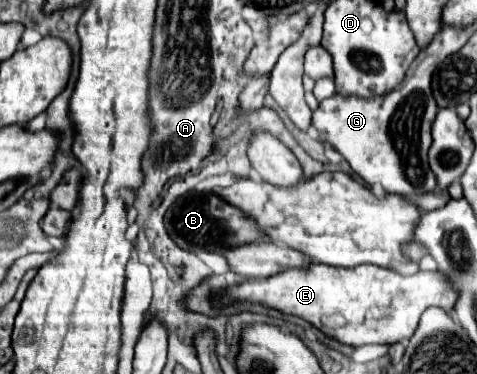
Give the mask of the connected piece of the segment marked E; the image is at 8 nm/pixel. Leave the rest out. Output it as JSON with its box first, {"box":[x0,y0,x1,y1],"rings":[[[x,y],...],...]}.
{"box":[227,264,457,344],"rings":[[[313,264],[309,270],[289,268],[267,280],[247,280],[241,286],[227,290],[227,300],[253,300],[263,302],[287,316],[299,316],[329,336],[349,344],[395,344],[409,340],[421,314],[429,306],[441,306],[447,314],[457,302],[457,288],[447,274],[415,272],[403,276],[395,270],[363,264],[353,270],[335,268],[327,264]]]}

